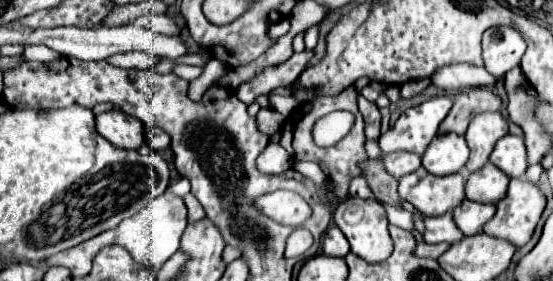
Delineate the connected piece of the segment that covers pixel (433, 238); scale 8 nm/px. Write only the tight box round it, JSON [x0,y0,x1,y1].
[423,214,463,244]

